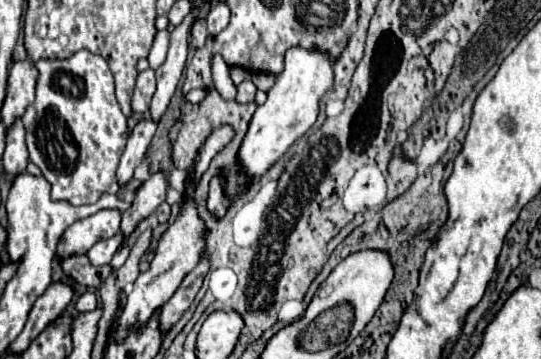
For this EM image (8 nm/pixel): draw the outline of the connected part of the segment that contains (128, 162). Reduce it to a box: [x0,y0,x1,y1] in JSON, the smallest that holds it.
[118,118,156,186]

